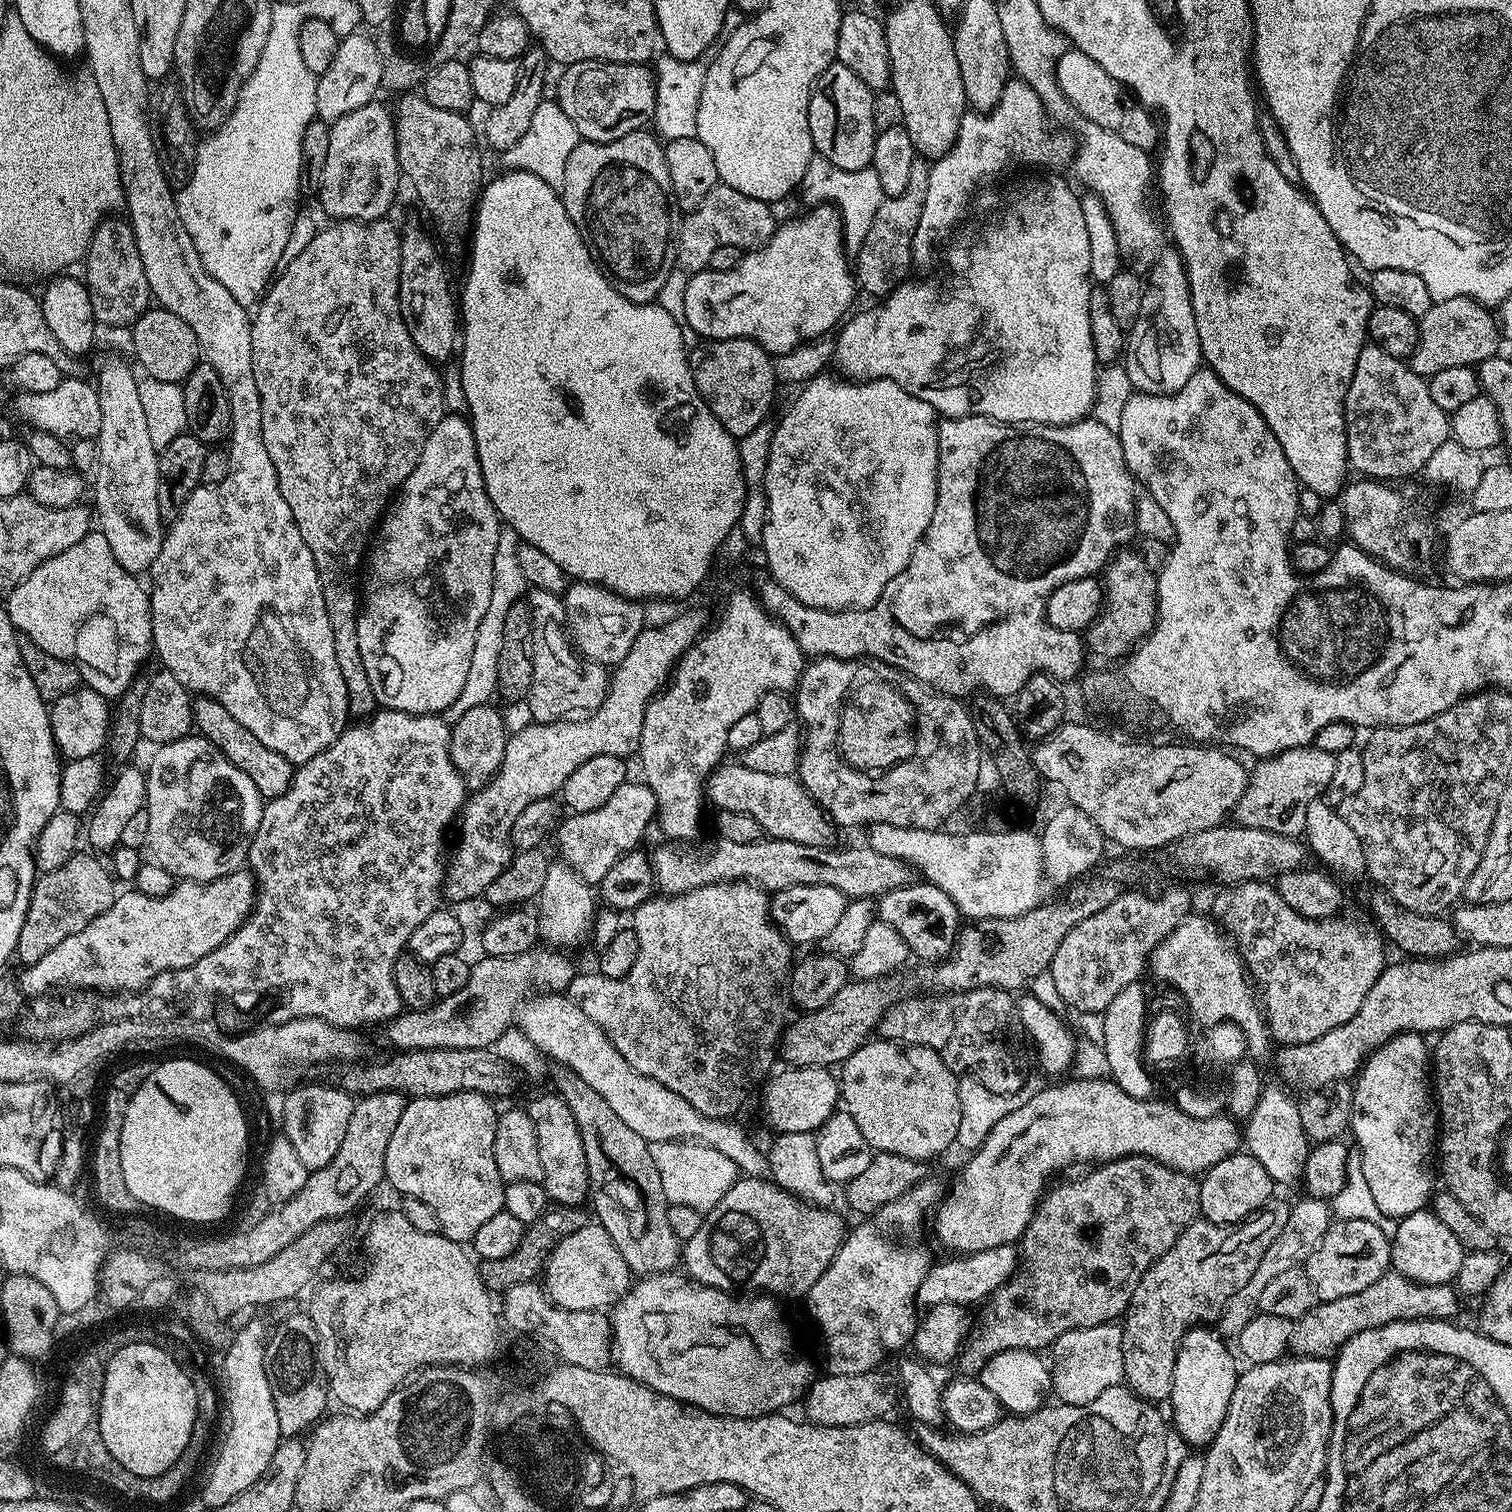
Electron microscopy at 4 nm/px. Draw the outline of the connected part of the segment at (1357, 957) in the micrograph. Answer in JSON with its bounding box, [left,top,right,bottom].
[1211,880,1386,1045]

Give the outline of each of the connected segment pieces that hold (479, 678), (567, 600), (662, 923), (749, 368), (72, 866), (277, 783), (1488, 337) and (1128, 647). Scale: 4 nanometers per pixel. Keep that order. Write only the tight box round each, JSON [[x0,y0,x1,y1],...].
[[442,527,529,726],[562,583,646,666],[567,880,794,1120],[688,340,778,438],[14,854,118,965],[192,695,293,801],[1410,296,1502,378],[1086,550,1157,660]]

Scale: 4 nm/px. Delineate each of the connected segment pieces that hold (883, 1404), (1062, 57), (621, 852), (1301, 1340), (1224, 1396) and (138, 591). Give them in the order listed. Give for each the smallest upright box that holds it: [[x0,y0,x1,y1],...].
[[802,1370,892,1426],[1056,49,1160,154],[554,782,656,885],[1290,1270,1461,1358],[1170,1326,1238,1446],[6,530,154,698]]

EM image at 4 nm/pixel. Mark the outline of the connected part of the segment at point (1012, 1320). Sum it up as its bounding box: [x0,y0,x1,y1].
[962,1156,1200,1378]

